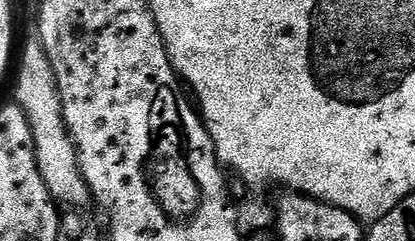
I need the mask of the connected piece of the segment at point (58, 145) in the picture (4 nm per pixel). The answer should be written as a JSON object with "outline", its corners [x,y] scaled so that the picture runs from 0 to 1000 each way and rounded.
{"outline":[[[77,170],[51,228],[51,282],[41,295],[39,440],[55,452],[75,519],[80,598],[89,639],[89,697],[113,768],[120,809],[145,846],[169,863],[193,863],[193,842],[214,842],[219,813],[212,768],[200,751],[193,701],[186,697],[186,639],[176,614],[157,506],[147,481],[142,369],[128,315],[123,270],[108,257],[108,212],[96,174]]]}

